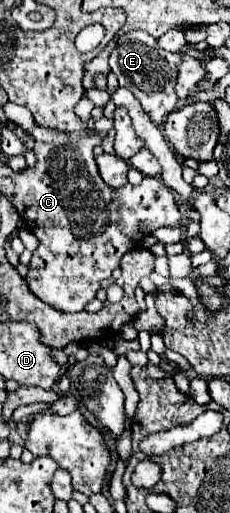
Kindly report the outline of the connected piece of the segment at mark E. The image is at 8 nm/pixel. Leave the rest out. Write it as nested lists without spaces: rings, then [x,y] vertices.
[[[126,33],[118,37],[116,47],[110,53],[110,69],[118,77],[120,87],[126,87],[134,93],[134,97],[140,101],[148,117],[160,125],[168,113],[176,109],[176,93],[174,93],[174,83],[178,75],[178,63],[180,63],[180,53],[168,53],[158,47],[158,41],[144,33]]]

